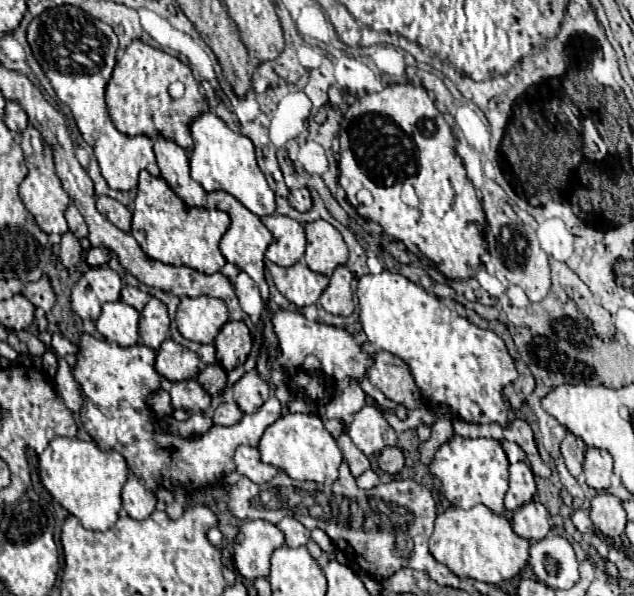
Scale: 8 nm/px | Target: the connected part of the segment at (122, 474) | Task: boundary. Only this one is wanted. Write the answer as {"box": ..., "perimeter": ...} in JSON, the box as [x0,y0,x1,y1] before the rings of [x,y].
{"box":[39,438,129,532],"perimeter":[[[59,438],[39,456],[39,476],[51,496],[77,516],[87,530],[105,532],[115,526],[121,510],[121,490],[129,476],[127,462],[119,452],[101,450],[95,442],[83,442],[79,438]]]}

